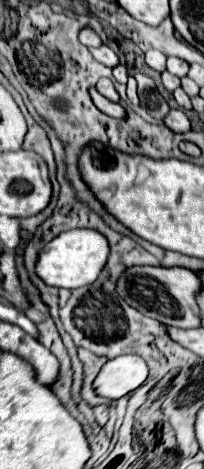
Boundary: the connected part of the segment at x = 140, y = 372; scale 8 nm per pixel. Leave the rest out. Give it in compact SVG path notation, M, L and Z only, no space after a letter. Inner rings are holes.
M124 354L108 360L94 380L98 396L118 400L136 390L148 376L148 366L140 356Z

